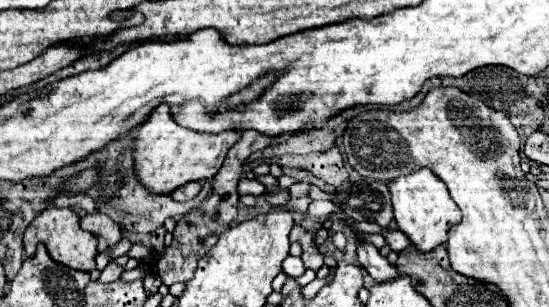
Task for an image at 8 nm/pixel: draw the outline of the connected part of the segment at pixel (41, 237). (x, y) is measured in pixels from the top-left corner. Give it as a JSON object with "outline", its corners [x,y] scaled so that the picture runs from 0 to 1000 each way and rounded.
{"outline":[[[87,678],[80,684],[77,697],[69,697],[58,730],[51,736],[47,762],[44,762],[44,814],[47,814],[47,834],[62,834],[66,821],[66,801],[69,795],[80,795],[87,827],[95,834],[95,847],[124,866],[124,873],[135,873],[135,879],[153,879],[153,886],[168,886],[175,873],[175,801],[179,801],[179,782],[171,762],[164,756],[153,756],[142,730],[142,697],[128,678]]]}

